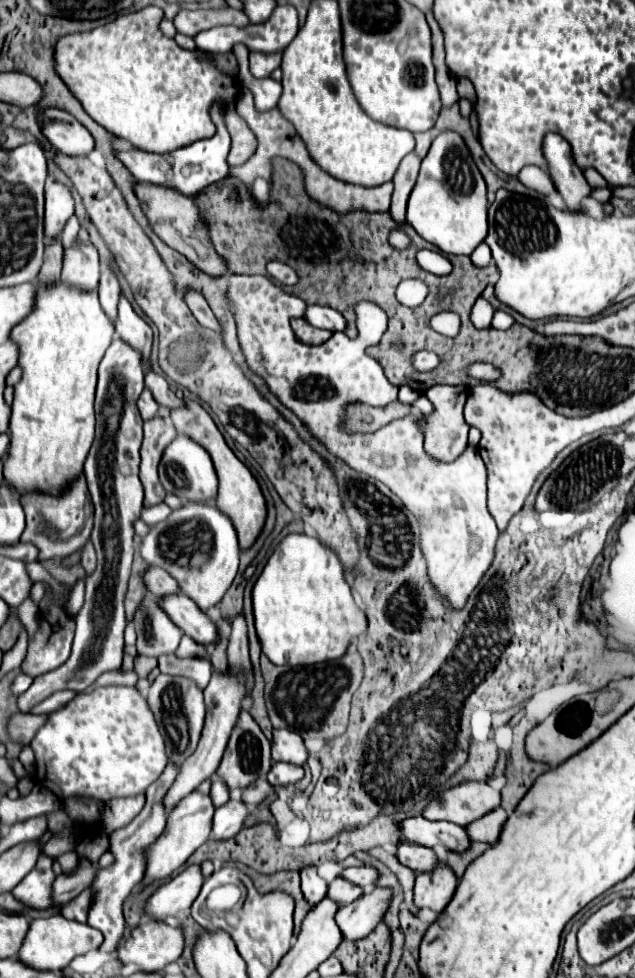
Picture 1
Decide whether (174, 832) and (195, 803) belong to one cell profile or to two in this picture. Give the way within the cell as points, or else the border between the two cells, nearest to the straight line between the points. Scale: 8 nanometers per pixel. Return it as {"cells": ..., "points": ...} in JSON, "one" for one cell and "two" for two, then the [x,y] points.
{"cells":"one","points":[[173,820]]}

